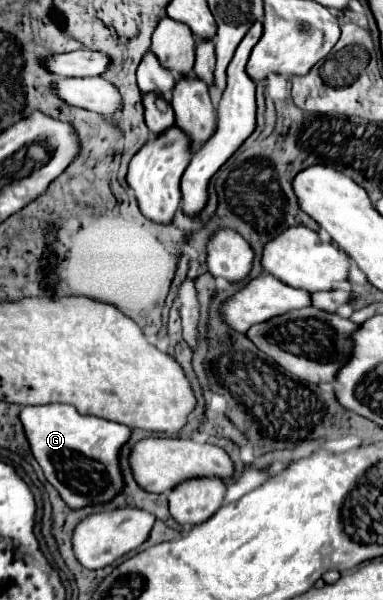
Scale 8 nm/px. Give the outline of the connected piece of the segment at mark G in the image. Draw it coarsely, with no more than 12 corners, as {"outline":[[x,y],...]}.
{"outline":[[71,404],[23,406],[19,420],[67,506],[123,488],[127,426]]}

